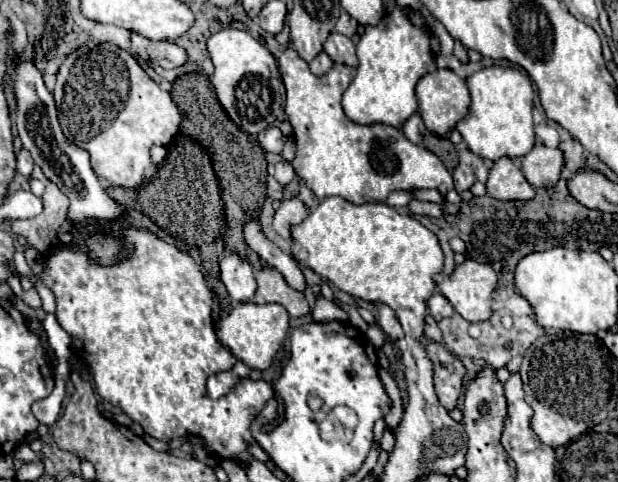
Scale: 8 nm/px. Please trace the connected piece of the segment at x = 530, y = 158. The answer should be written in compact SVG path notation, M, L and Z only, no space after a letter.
M544 144L534 146L524 158L522 168L528 182L536 188L552 188L560 180L564 166L564 154L560 148L548 148Z

